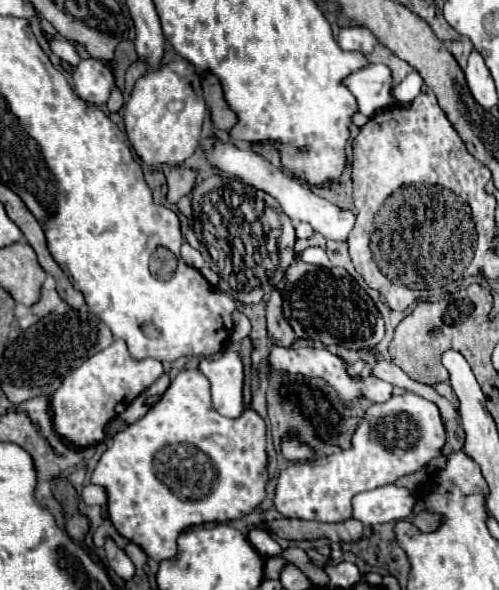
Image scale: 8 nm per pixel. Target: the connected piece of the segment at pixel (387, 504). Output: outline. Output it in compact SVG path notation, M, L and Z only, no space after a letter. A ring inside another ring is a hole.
M385 485L373 491L363 491L353 497L353 517L363 525L377 525L387 521L407 519L413 513L413 505L417 501L415 491Z

